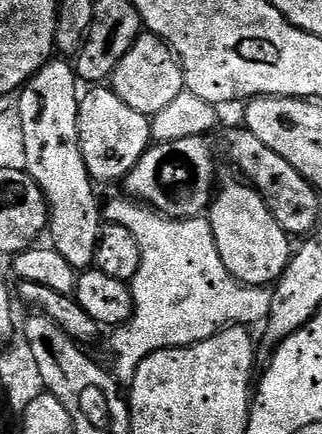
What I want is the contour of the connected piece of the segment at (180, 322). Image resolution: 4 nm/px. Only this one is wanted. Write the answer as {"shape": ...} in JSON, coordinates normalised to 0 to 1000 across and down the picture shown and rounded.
{"shape":[[[401,459],[326,463],[323,507],[335,516],[388,521],[435,558],[435,622],[401,647],[404,675],[416,689],[416,719],[391,747],[351,758],[342,802],[354,809],[348,864],[370,887],[401,889],[416,878],[422,853],[447,825],[512,802],[578,802],[587,793],[634,788],[674,765],[717,751],[811,749],[832,714],[845,714],[845,671],[835,661],[795,654],[752,654],[696,613],[671,548],[652,528],[649,505],[547,507],[481,488],[475,479]]]}

